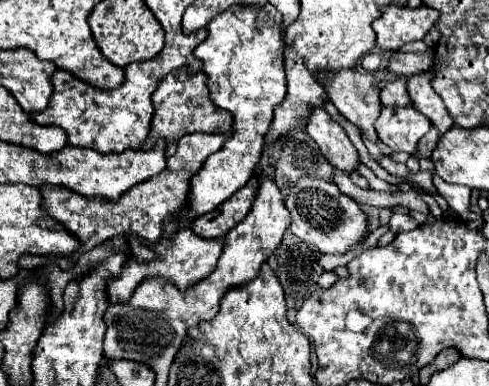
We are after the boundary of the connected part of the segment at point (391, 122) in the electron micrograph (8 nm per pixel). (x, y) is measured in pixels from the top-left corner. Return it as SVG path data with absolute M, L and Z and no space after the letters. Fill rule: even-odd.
M384 107L374 123L378 139L392 151L414 153L422 135L430 131L430 121L414 107Z

